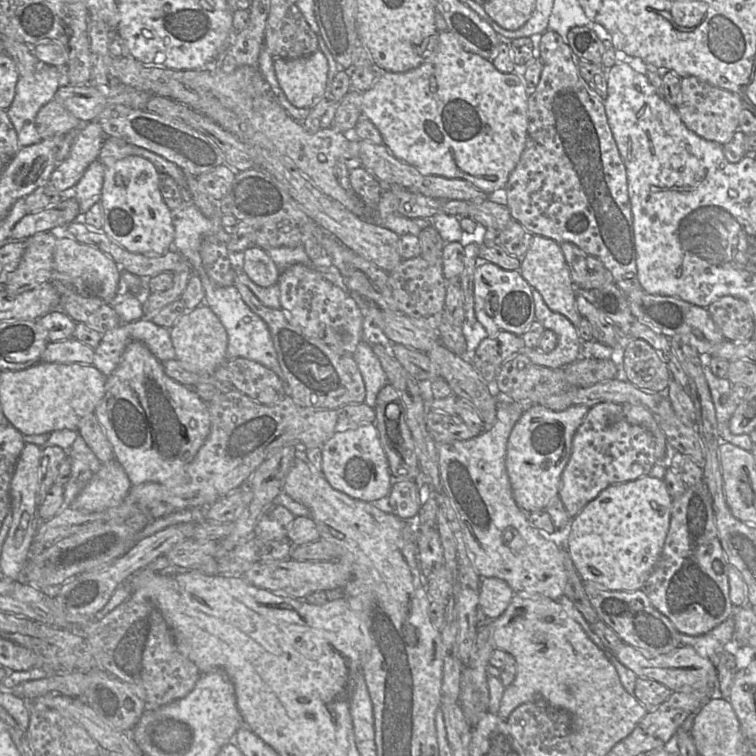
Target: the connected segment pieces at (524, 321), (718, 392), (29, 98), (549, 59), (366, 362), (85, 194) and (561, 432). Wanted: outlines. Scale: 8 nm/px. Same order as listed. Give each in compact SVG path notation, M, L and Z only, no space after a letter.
M479 263L474 275L474 312L487 336L506 331L520 336L535 320L531 286L519 270L504 270L493 263Z
M705 363L703 366L704 376L715 408L720 442L729 442L746 451L751 451L753 442L749 434L734 435L729 430L729 421L738 406L732 394L732 383L727 377L715 376L709 369L709 365Z
M41 65L32 75L19 78L13 102L6 110L18 136L20 148L39 143L43 138L39 135L36 128L36 117L39 110L54 96L61 86L68 86L68 76L61 73L61 69L53 65Z
M547 29L539 36L538 58L543 69L538 85L528 96L525 148L505 186L510 215L532 235L552 239L558 244L570 242L587 255L597 257L625 295L643 290L637 278L627 170L613 137L604 102L582 79L576 58L558 33Z
M364 340L357 346L353 357L365 385L364 402L374 409L378 392L388 383L386 373L372 347Z
M95 160L84 172L81 179L73 187L74 198L79 203L80 214L85 214L91 206L99 203L104 182L106 166L100 161Z
M532 405L523 411L508 437L505 458L513 497L520 509L543 510L559 495L561 475L571 455L574 434L589 408L575 405L554 411L543 405Z

